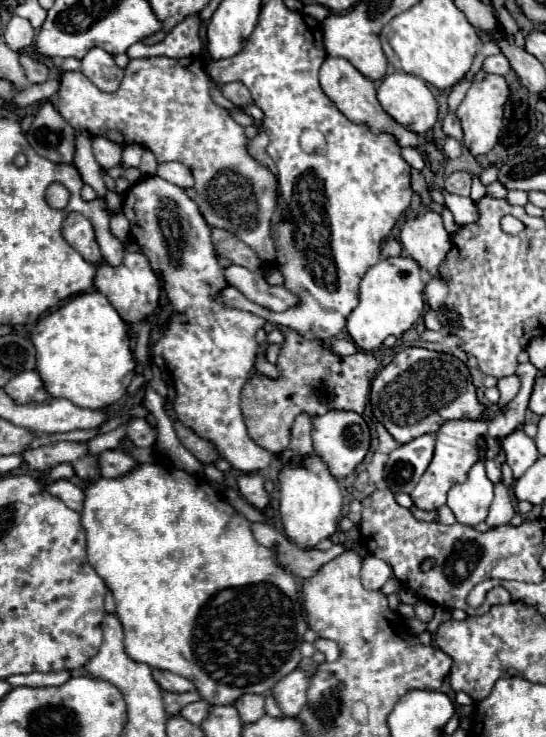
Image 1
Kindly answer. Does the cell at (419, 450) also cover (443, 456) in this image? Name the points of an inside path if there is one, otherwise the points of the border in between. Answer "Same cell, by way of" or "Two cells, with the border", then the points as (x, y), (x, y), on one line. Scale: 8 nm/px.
Two cells, with the border (410, 494), (416, 488), (426, 469), (428, 469), (428, 465), (432, 462), (435, 451), (435, 434)

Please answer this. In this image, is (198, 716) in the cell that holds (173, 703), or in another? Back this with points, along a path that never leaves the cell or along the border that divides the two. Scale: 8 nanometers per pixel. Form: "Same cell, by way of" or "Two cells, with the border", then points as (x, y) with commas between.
Two cells, with the border (180, 714), (180, 711), (185, 706), (188, 706), (190, 703), (202, 699)

